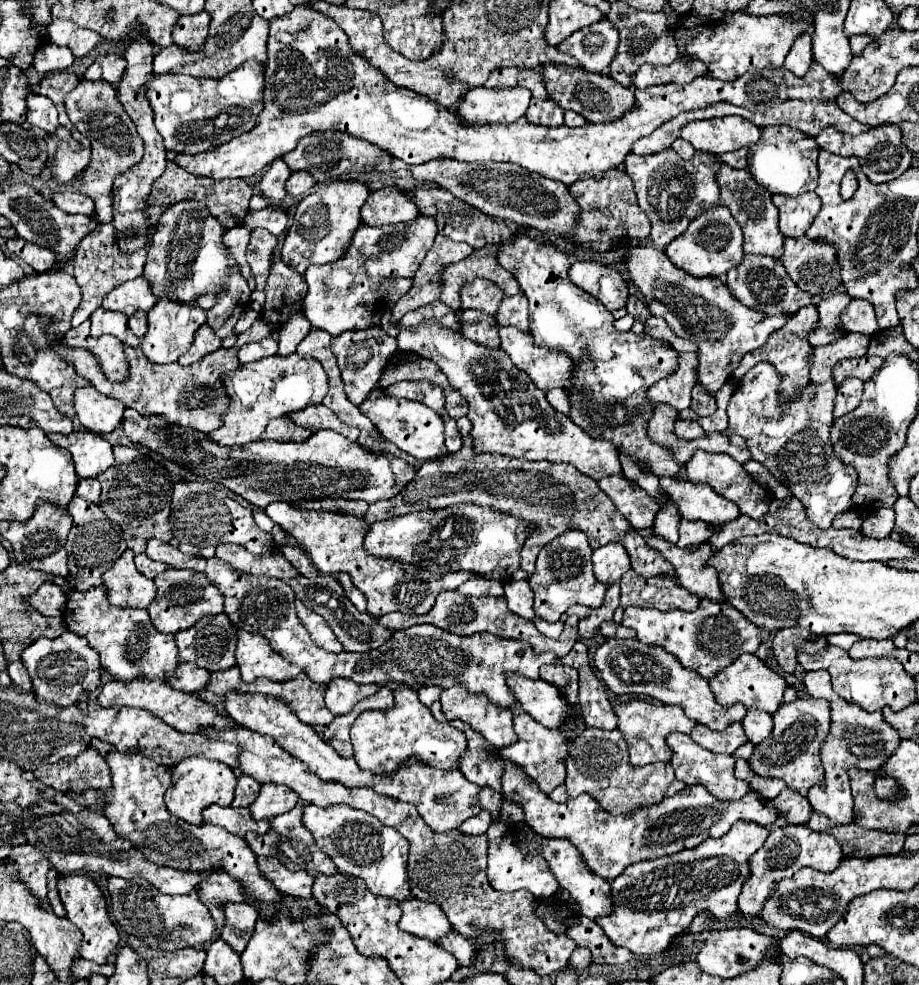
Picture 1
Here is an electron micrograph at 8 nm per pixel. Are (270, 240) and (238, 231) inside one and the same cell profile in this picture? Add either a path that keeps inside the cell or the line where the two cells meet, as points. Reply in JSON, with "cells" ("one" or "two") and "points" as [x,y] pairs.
{"cells":"two","points":[[251,232],[250,242],[248,243],[245,256],[247,264],[250,266],[251,272],[254,274],[254,279],[256,280],[256,288]]}

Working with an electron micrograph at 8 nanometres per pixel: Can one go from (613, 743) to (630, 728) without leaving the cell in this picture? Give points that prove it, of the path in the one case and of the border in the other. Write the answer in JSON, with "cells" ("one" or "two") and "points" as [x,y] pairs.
{"cells":"two","points":[[617,728],[627,743],[629,760],[633,766],[641,767],[657,762],[669,763]]}

